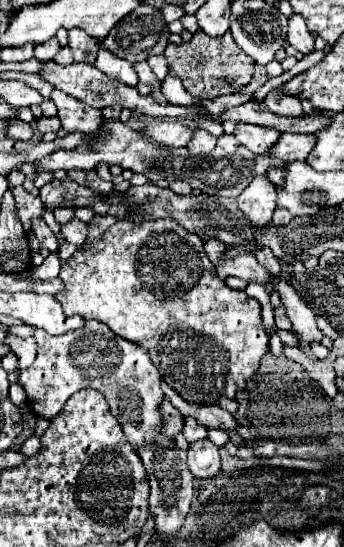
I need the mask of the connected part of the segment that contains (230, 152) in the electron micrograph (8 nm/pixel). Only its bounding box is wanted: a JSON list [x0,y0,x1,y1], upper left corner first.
[38,120,316,198]

